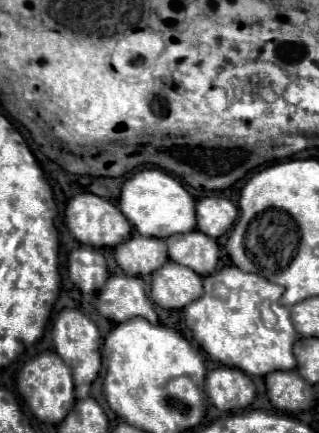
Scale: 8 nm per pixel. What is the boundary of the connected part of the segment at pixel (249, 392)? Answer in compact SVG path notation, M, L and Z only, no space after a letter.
M220 366L212 370L206 378L206 394L218 410L236 412L252 404L256 396L256 386L242 370Z

